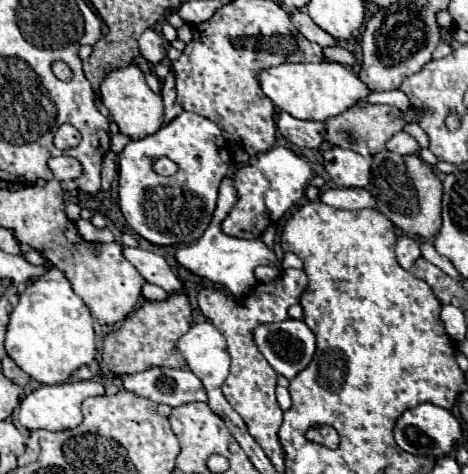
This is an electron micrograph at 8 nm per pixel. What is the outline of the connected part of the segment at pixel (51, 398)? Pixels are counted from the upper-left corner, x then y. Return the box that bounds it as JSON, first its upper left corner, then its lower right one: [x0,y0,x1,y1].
[18,381,104,431]

